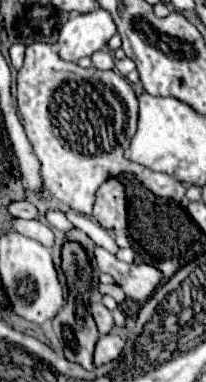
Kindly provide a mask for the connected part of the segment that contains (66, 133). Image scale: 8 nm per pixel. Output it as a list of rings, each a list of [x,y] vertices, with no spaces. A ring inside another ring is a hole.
[[[35,42],[35,44],[27,46],[25,64],[17,72],[17,106],[19,106],[19,114],[21,114],[21,120],[23,120],[25,134],[31,142],[33,154],[41,162],[39,174],[43,178],[45,188],[55,198],[65,202],[69,208],[73,208],[81,214],[91,214],[95,192],[101,186],[101,176],[119,176],[123,172],[135,174],[137,180],[149,192],[153,192],[159,198],[169,198],[169,200],[175,200],[175,202],[181,202],[185,198],[185,184],[181,184],[173,176],[163,174],[163,172],[153,172],[149,168],[143,168],[141,164],[135,164],[135,162],[123,158],[123,148],[127,148],[127,144],[129,144],[129,140],[131,140],[131,136],[137,128],[137,96],[135,96],[131,84],[123,76],[115,74],[113,70],[103,72],[103,70],[97,70],[93,66],[91,68],[81,68],[73,62],[63,62],[57,56],[53,46],[49,46],[45,42]],[[51,96],[53,96],[53,122],[51,122],[51,116],[49,116],[51,114],[49,112]]]

